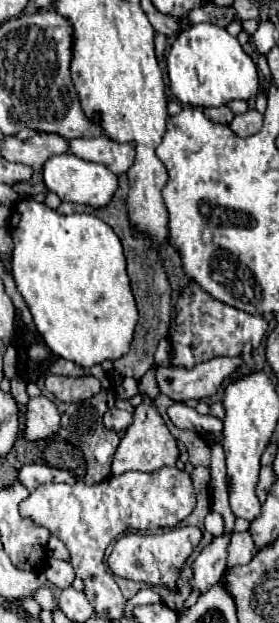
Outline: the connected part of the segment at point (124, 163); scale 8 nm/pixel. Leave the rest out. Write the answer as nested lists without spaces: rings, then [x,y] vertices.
[[[107,135],[69,141],[69,151],[85,161],[103,163],[115,175],[125,173],[135,161],[135,143],[117,143]]]

